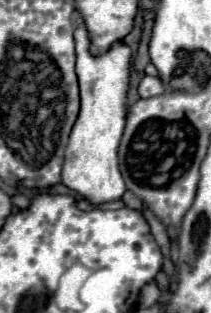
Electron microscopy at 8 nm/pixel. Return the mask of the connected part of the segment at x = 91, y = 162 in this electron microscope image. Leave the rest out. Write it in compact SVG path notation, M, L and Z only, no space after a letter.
M83 16L75 18L75 54L77 54L77 78L81 90L81 110L69 144L65 150L65 164L61 172L61 182L85 196L93 204L113 202L123 196L125 182L117 164L117 148L125 130L127 116L127 92L131 76L131 48L125 42L113 42L103 54L91 54L91 36L83 22Z

